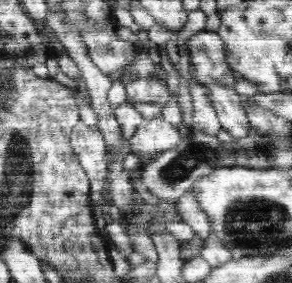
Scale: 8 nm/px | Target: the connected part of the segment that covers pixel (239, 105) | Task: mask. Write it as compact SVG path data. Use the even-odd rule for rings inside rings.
M223 85L207 86L209 100L216 109L222 129L237 139L245 139L251 129L245 111L245 98Z

